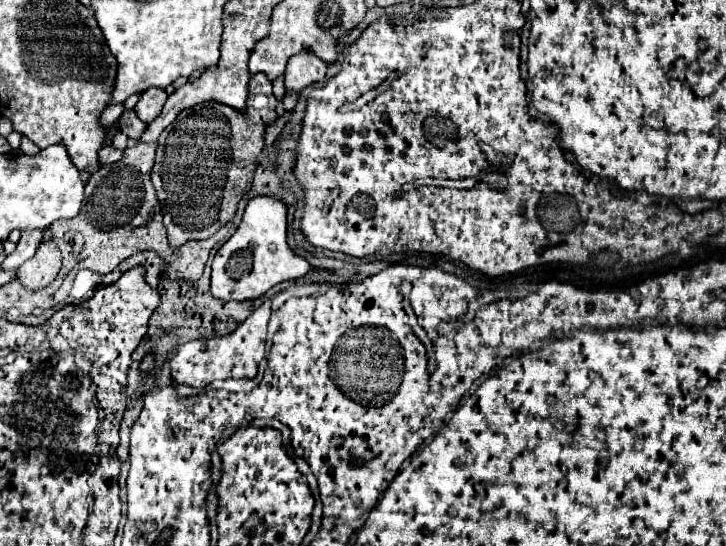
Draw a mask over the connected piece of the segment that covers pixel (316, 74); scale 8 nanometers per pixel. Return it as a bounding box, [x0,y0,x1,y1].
[283,52,327,94]

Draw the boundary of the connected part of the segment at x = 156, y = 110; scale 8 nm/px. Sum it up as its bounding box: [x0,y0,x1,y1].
[135,88,167,124]

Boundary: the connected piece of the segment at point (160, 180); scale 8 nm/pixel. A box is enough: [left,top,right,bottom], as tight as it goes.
[153,74,277,250]

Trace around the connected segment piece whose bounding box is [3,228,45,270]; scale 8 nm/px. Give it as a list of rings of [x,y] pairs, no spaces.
[[[45,228],[43,229],[27,229],[21,232],[17,248],[3,260],[3,268],[11,270],[11,268],[19,268],[23,262],[27,262],[29,258],[35,256],[39,244],[43,242],[45,236]]]

